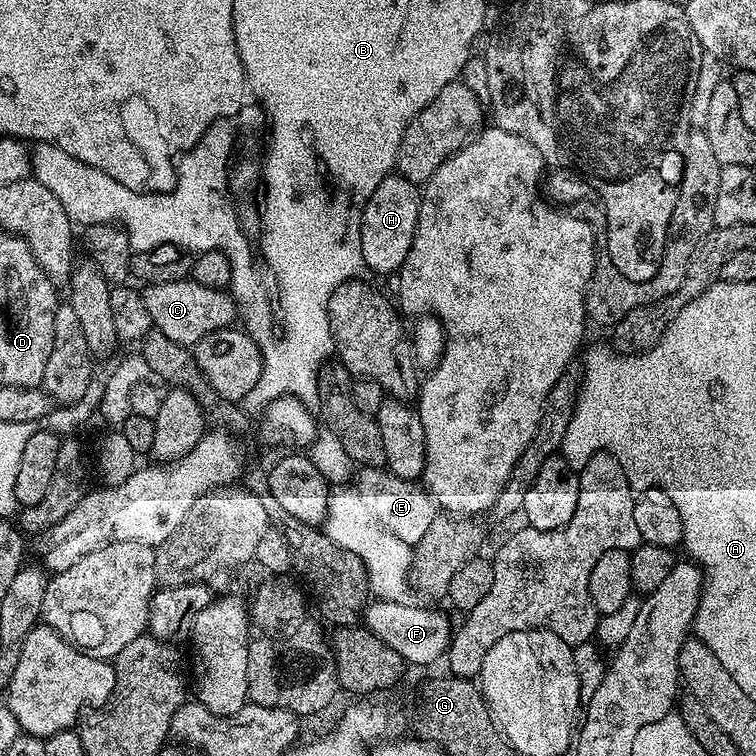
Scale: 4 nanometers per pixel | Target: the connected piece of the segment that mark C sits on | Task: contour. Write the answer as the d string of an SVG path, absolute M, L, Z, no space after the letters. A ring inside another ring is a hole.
M197 280L158 282L143 289L146 310L150 313L152 327L171 341L185 346L194 346L206 334L214 330L231 328L238 320L238 305L225 289L202 286Z

